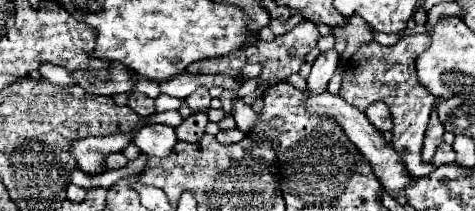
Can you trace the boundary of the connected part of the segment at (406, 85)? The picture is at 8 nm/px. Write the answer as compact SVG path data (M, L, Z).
M410 34L404 36L398 44L394 46L382 46L376 40L362 44L356 54L346 62L344 68L344 76L342 76L342 88L340 88L340 96L354 108L364 110L368 104L382 100L392 114L394 120L394 140L392 146L394 150L402 156L408 172L414 178L424 178L430 172L436 170L434 164L426 164L422 162L420 154L422 154L422 140L424 140L424 132L430 120L430 112L434 108L434 94L430 94L428 88L424 88L418 82L416 76L416 58L422 54L422 50L426 50L430 46L430 36L428 34Z

